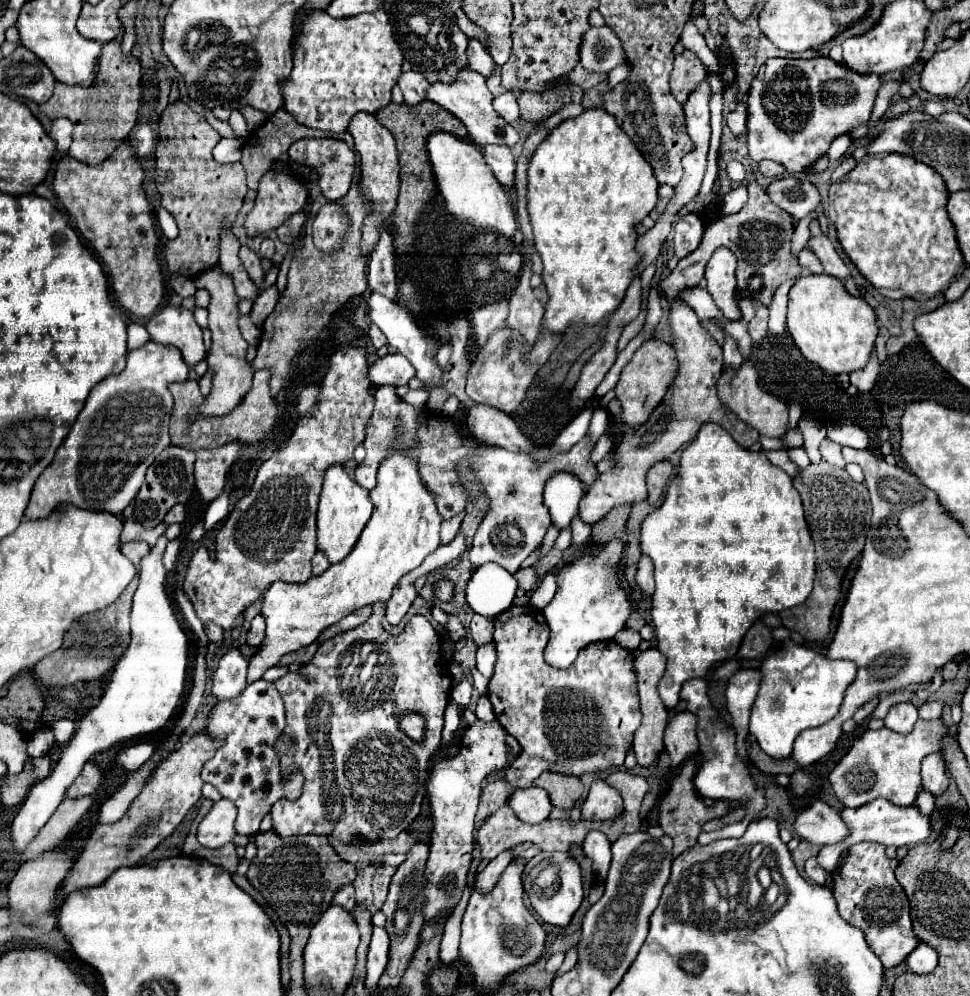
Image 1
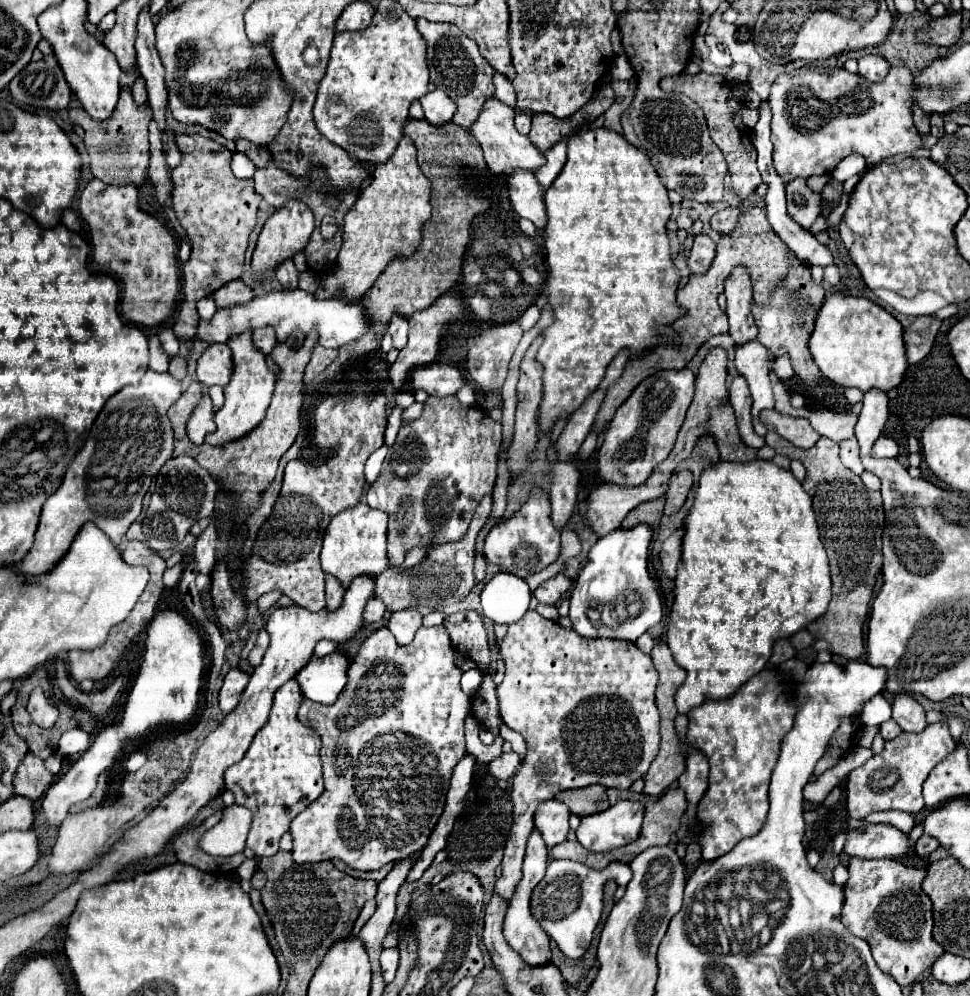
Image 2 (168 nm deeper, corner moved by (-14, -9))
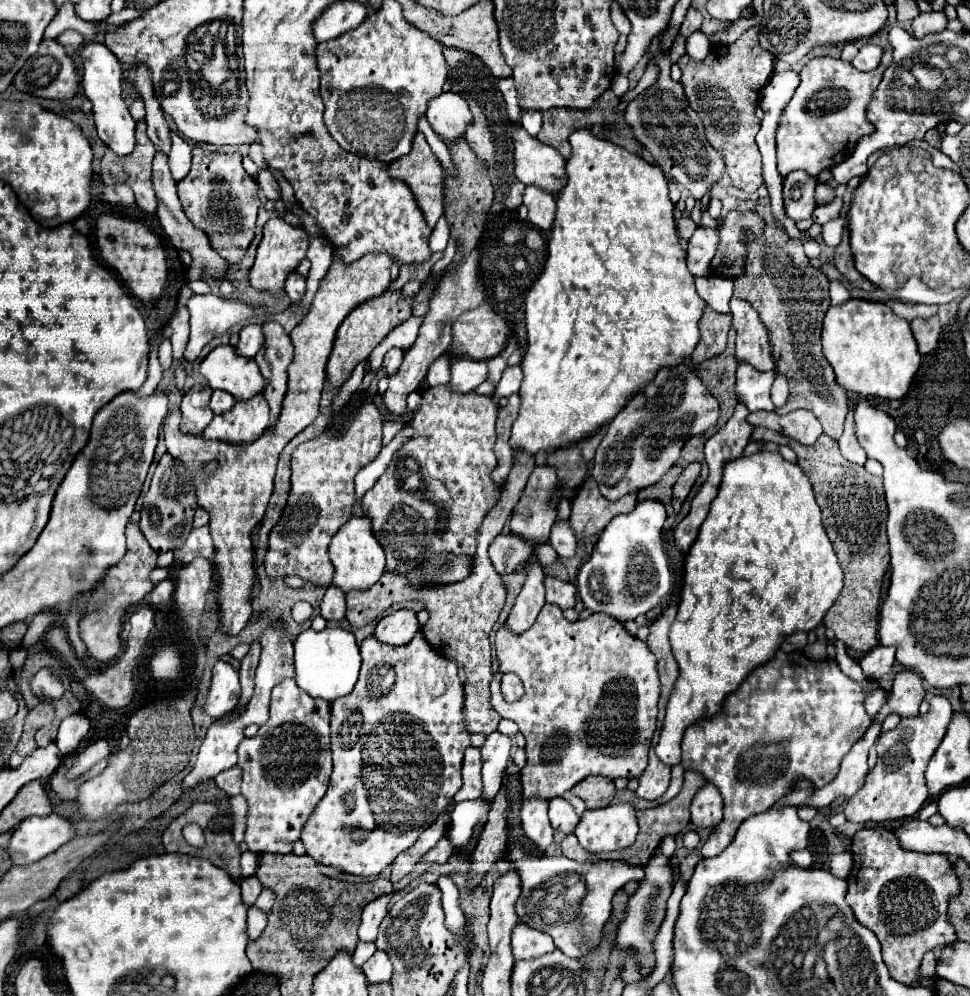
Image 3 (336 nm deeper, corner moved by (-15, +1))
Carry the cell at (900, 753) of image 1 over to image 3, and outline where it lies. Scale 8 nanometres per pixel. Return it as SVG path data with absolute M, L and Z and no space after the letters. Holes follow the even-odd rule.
M935 695L929 701L929 711L925 715L901 719L901 723L891 729L883 731L877 741L877 765L869 771L865 785L845 803L845 817L853 823L883 823L893 819L903 819L915 815L921 805L927 801L927 785L925 785L925 767L927 761L933 757L935 749L939 747L947 725L953 715L953 707L943 695Z

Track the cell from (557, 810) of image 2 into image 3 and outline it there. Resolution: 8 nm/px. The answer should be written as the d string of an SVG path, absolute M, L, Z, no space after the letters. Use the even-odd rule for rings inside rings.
M555 797L549 801L549 819L551 819L551 827L569 835L575 831L577 823L581 821L581 815L575 813L573 805L567 803L561 797Z

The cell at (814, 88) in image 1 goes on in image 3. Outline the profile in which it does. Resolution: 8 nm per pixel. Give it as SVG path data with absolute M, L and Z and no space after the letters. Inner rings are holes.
M885 51L879 67L867 73L833 57L815 57L803 67L801 83L785 107L777 129L777 169L783 177L797 169L817 177L821 171L845 161L853 153L855 143L875 131L865 117L865 109L889 65L891 51Z

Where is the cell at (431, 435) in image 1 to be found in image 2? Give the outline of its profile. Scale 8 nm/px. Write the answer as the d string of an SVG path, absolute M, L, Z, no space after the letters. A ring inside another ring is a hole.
M448 395L446 399L428 397L428 405L424 407L422 415L414 421L402 423L396 443L388 449L388 457L384 459L384 467L380 477L368 487L368 505L382 509L390 515L388 521L388 559L394 565L400 565L404 561L406 551L414 545L432 543L440 545L446 541L460 539L468 523L482 501L484 495L490 495L496 485L496 461L498 451L502 443L502 423L496 423L490 419L490 415L480 407L464 407L454 395ZM408 495L412 499L412 507L406 511L406 515L400 513L398 505L400 499Z

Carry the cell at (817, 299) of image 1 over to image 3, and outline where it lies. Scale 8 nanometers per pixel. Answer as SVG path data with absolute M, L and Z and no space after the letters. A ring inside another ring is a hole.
M849 299L843 305L831 307L825 315L823 323L823 353L831 363L837 383L853 395L859 397L881 397L881 399L897 399L903 401L907 391L921 367L921 355L917 351L917 341L913 339L911 327L907 319L897 317L887 305L883 303L869 303L861 299Z

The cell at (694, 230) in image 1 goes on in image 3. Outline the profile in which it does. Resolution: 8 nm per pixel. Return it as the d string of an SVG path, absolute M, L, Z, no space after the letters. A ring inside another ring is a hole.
M709 227L695 229L693 237L689 239L689 249L687 249L687 265L695 277L711 275L709 265L717 251L717 245L719 245L717 229L709 229Z

